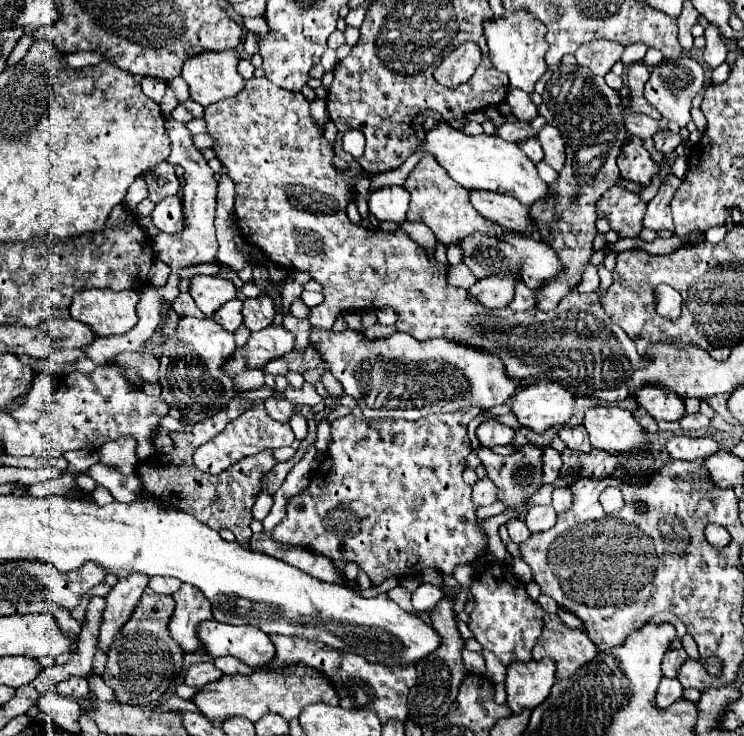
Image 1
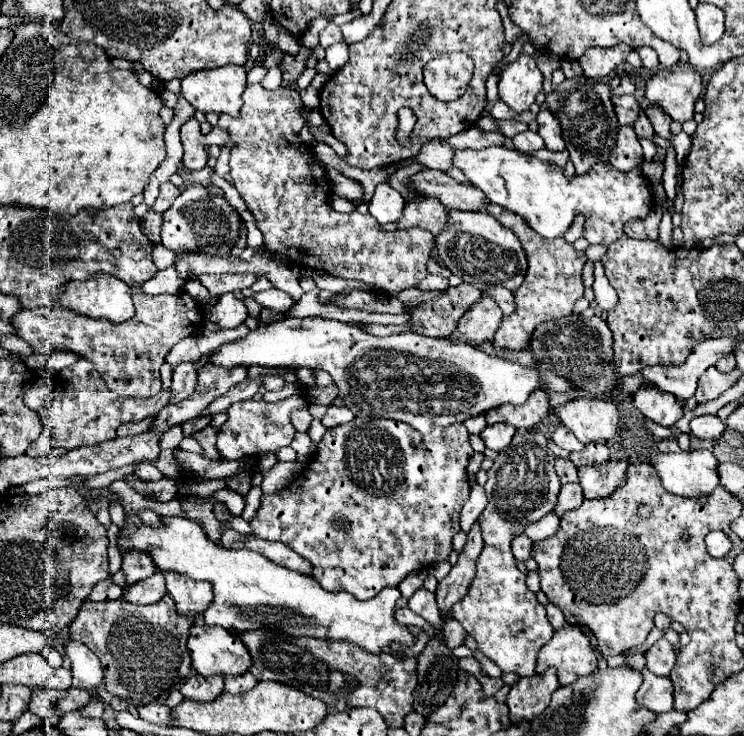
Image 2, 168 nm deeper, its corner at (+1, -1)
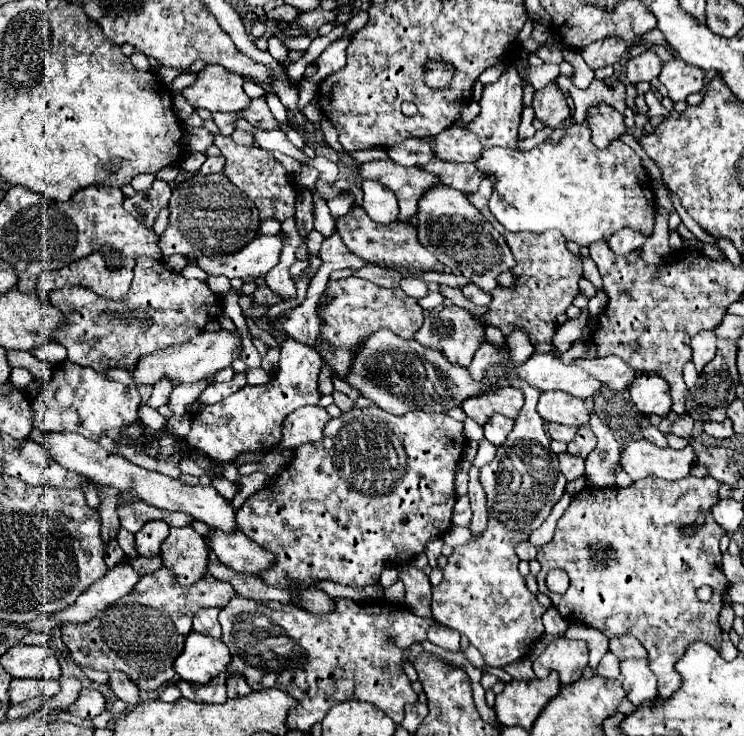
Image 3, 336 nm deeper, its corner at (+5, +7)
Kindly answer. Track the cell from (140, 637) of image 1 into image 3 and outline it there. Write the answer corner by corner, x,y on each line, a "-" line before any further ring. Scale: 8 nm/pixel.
160,568
154,574
142,576
132,594
98,612
90,622
64,624
62,642
68,646
76,664
108,674
118,670
140,690
158,690
176,676
174,660
180,656
184,640
192,630
194,612
208,606
226,606
234,594
228,582
212,576
206,576
192,588
180,588
172,582
172,574

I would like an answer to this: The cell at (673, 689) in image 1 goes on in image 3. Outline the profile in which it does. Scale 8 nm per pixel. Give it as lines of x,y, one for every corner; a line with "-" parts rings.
624,660
620,668
626,698
634,706
642,706
658,698
658,680
656,674
650,670
648,660

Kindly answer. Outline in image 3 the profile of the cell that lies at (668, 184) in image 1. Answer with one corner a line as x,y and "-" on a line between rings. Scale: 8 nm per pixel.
620,228
610,240
608,244
612,246
612,250
616,254
628,254
636,248
642,248
646,242
646,236
634,228

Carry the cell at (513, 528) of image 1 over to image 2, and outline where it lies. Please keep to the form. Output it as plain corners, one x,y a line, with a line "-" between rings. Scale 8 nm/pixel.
526,534
516,536
512,540
512,552
514,552
514,558
518,562
526,562
530,558
530,552
532,552
532,540
528,540

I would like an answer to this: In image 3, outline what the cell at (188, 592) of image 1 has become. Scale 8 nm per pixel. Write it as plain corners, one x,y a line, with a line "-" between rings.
190,526
170,528
168,538
160,546
160,556
162,556
162,566
174,574
174,580
180,586
192,586
208,574
208,550
204,538
198,532
194,532

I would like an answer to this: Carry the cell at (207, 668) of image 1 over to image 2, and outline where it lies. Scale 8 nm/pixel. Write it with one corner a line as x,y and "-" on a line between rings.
196,674
182,684
180,692
184,694
184,698
188,698
192,702
212,702
224,692
224,678
222,676
204,678
204,676

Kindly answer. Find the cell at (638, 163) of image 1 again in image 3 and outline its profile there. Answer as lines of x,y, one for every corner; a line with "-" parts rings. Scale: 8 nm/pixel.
600,104
588,110
588,124
592,130
592,142
600,150
608,148
610,142
620,140
620,136
628,132
624,124
624,116
606,104

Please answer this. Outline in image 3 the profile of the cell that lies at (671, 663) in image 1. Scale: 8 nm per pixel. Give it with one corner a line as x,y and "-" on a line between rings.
620,636
610,640
610,652
614,652
620,660
626,658
648,658
646,648
634,636

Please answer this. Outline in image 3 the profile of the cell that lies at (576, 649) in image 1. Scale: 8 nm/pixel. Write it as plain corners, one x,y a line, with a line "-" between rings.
558,638
546,646
546,650
534,660
534,672
538,678
556,670
562,684
572,684
578,680
588,664
588,644
584,640

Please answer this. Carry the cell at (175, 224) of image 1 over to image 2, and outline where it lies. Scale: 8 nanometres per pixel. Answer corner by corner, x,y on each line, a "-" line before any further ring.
190,186
186,188
174,204
164,212
164,224
162,224
162,244
174,252
186,252
192,248
194,252
212,254
212,256
228,256
232,248
236,246
236,240
240,236
242,228
240,214
228,204
222,196
208,194
206,186

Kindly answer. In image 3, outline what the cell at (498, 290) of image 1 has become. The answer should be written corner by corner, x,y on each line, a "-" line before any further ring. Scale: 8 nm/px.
446,306
440,312
438,322
432,322
432,312
430,312
424,318
424,324
420,326
420,330
416,332
414,338
420,340
420,344
424,344
424,346
440,348
444,352
444,356
448,356
448,360
452,360
460,366
468,366
472,356
476,354
476,348
484,340
484,334
486,334
486,328
488,328
488,324
478,320
478,318
482,318
482,316
476,316
470,310
464,310
464,308
458,308
458,306

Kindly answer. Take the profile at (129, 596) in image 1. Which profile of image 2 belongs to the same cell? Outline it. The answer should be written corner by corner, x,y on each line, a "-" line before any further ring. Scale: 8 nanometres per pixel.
126,552
122,570
126,572
128,584
138,582
140,578
148,578
156,572
156,566
152,564
152,558
146,552

